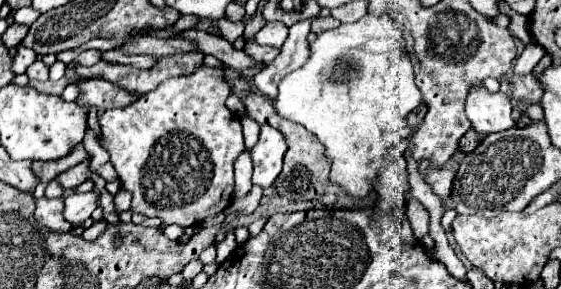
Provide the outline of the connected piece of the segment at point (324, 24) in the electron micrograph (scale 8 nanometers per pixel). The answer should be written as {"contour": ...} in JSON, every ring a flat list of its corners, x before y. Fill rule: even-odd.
{"contour":[[316,16,312,20,312,32,314,34,322,34,322,32,326,32,330,28,338,28,338,26,340,26,340,22,332,16]]}

